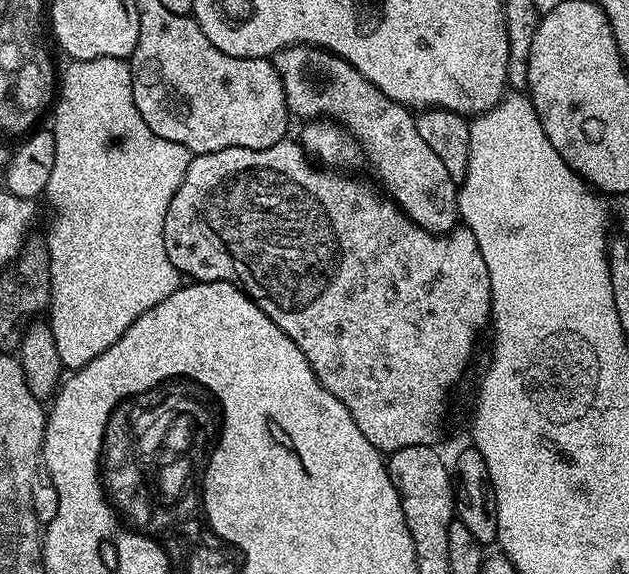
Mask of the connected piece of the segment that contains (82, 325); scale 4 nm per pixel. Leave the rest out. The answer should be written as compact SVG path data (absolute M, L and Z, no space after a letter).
M95 58L94 60L75 60L67 63L69 66L59 71L58 93L54 98L56 115L52 118L50 129L54 136L54 168L50 172L46 199L52 205L52 227L46 233L46 245L50 256L50 292L52 304L50 307L50 325L54 344L58 347L61 367L75 372L81 370L90 360L94 360L110 344L114 344L154 304L162 304L166 296L170 296L182 285L182 275L170 264L170 256L166 256L164 243L164 225L166 224L166 208L170 208L170 200L174 200L174 192L182 184L182 176L186 176L186 168L190 168L190 160L194 157L191 150L182 144L174 144L174 140L162 140L162 136L154 136L150 128L146 128L146 120L138 116L138 108L134 108L134 92L132 91L132 68L123 58Z

